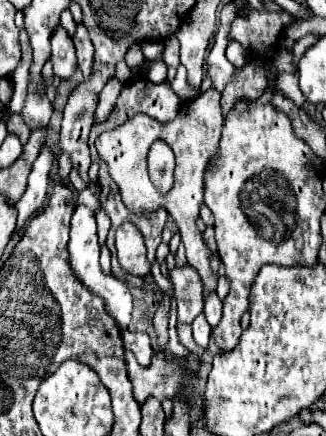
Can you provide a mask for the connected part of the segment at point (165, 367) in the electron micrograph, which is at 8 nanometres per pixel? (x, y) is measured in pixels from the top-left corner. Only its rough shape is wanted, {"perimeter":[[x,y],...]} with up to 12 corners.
{"perimeter":[[125,352],[133,396],[143,404],[173,398],[189,378],[161,352],[147,368]]}

